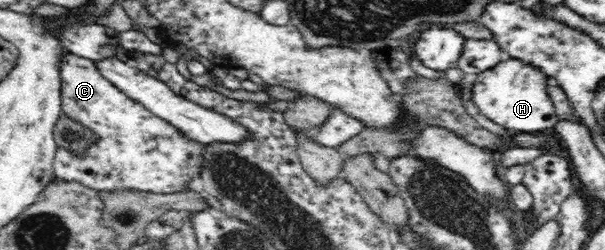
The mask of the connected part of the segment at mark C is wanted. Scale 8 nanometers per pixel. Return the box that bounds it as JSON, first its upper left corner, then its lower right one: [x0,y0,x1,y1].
[54,53,203,194]

